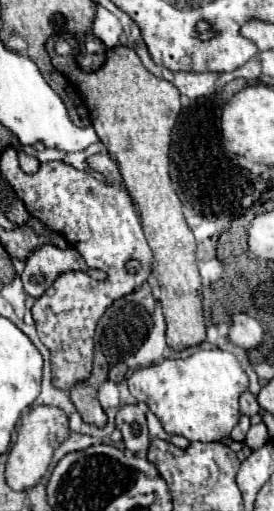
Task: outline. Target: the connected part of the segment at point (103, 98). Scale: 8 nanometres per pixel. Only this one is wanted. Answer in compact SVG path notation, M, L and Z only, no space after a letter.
M118 45L108 49L106 63L92 73L82 71L76 65L74 57L56 57L54 53L50 55L54 67L62 71L72 81L72 85L78 87L80 95L86 99L92 125L98 136L96 134L96 143L92 143L88 149L78 153L66 153L58 149L36 151L32 145L24 147L24 151L28 155L36 155L36 159L40 161L56 159L80 171L88 171L84 163L86 157L102 151L102 147L108 149L110 157L116 163L120 161L118 167L124 185L140 209L142 229L154 253L154 273L161 291L159 303L162 303L164 319L168 325L166 329L168 345L176 351L200 345L206 339L206 325L202 317L202 293L200 293L200 275L196 267L196 257L217 257L215 241L212 243L212 239L218 239L221 233L229 228L229 220L226 217L208 219L200 213L197 213L196 219L186 220L182 215L182 203L176 191L172 189L172 181L168 175L170 133L180 113L178 89L172 83L158 79L150 71L146 71L142 61L138 61L138 55L130 47Z

